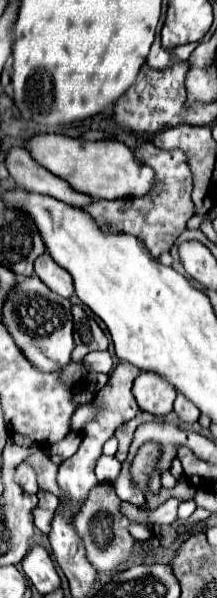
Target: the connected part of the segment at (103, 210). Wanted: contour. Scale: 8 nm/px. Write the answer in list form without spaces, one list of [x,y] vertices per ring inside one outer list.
[[[151,142],[139,144],[133,148],[135,160],[155,170],[155,186],[145,196],[133,198],[119,198],[119,200],[93,200],[91,204],[83,206],[87,214],[97,222],[97,226],[107,234],[131,234],[139,238],[149,252],[159,258],[161,252],[167,252],[175,238],[185,230],[187,220],[195,214],[195,206],[191,202],[191,170],[185,162],[183,152],[163,152],[155,148]]]

